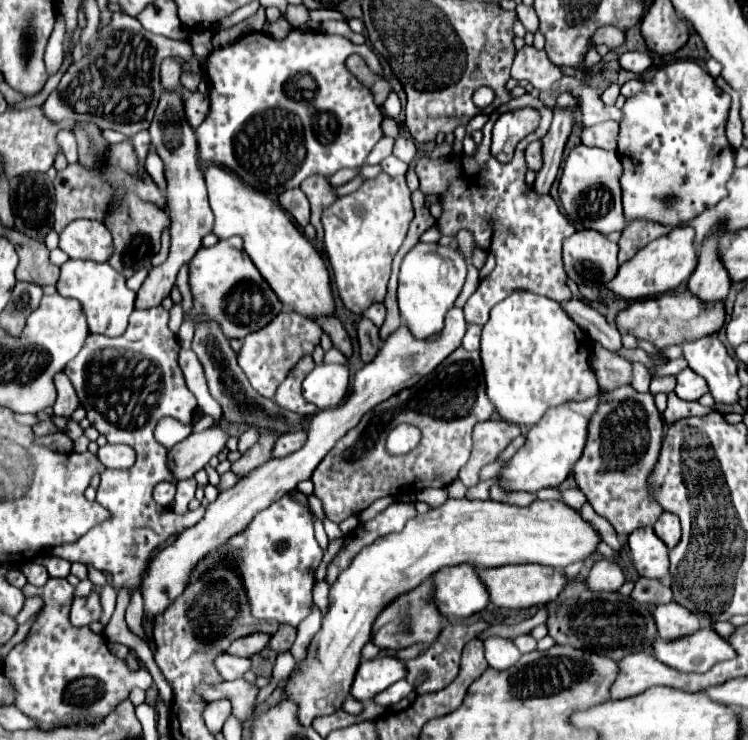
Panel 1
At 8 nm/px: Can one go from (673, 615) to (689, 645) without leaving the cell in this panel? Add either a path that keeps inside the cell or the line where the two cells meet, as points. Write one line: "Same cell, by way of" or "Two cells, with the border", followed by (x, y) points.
Two cells, with the border (659, 635), (667, 641), (679, 640), (684, 638), (684, 636), (692, 635), (702, 628)

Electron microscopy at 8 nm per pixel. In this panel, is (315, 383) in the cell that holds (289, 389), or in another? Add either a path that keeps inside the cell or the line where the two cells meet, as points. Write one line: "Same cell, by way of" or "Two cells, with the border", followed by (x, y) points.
Two cells, with the border (315, 366), (312, 372), (305, 377), (302, 388), (304, 398), (308, 402), (315, 404), (319, 410)

